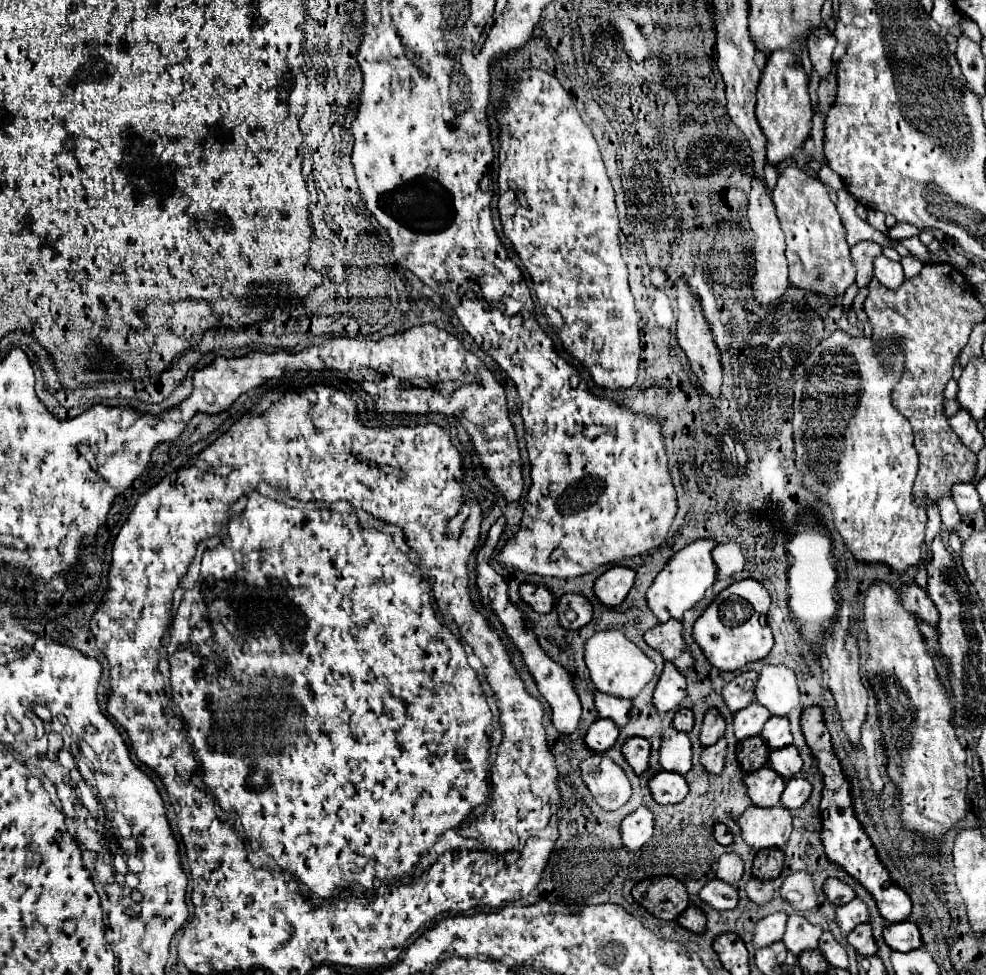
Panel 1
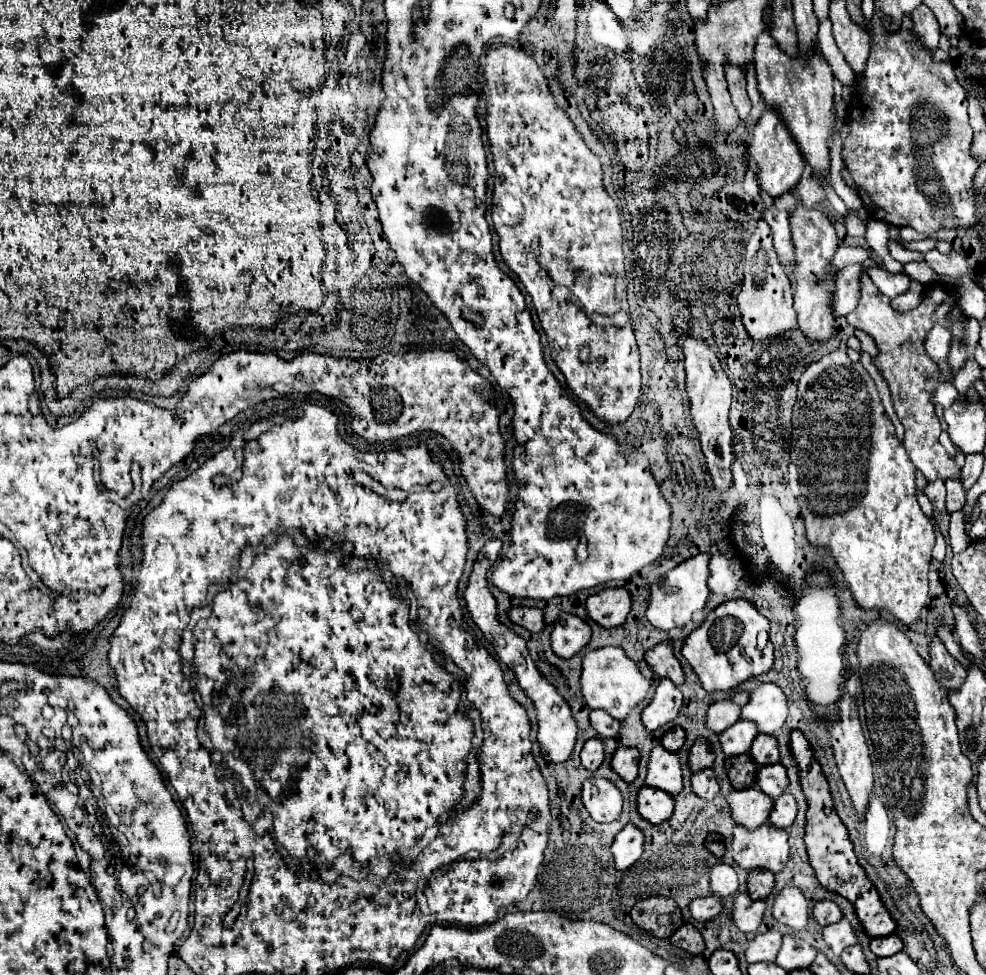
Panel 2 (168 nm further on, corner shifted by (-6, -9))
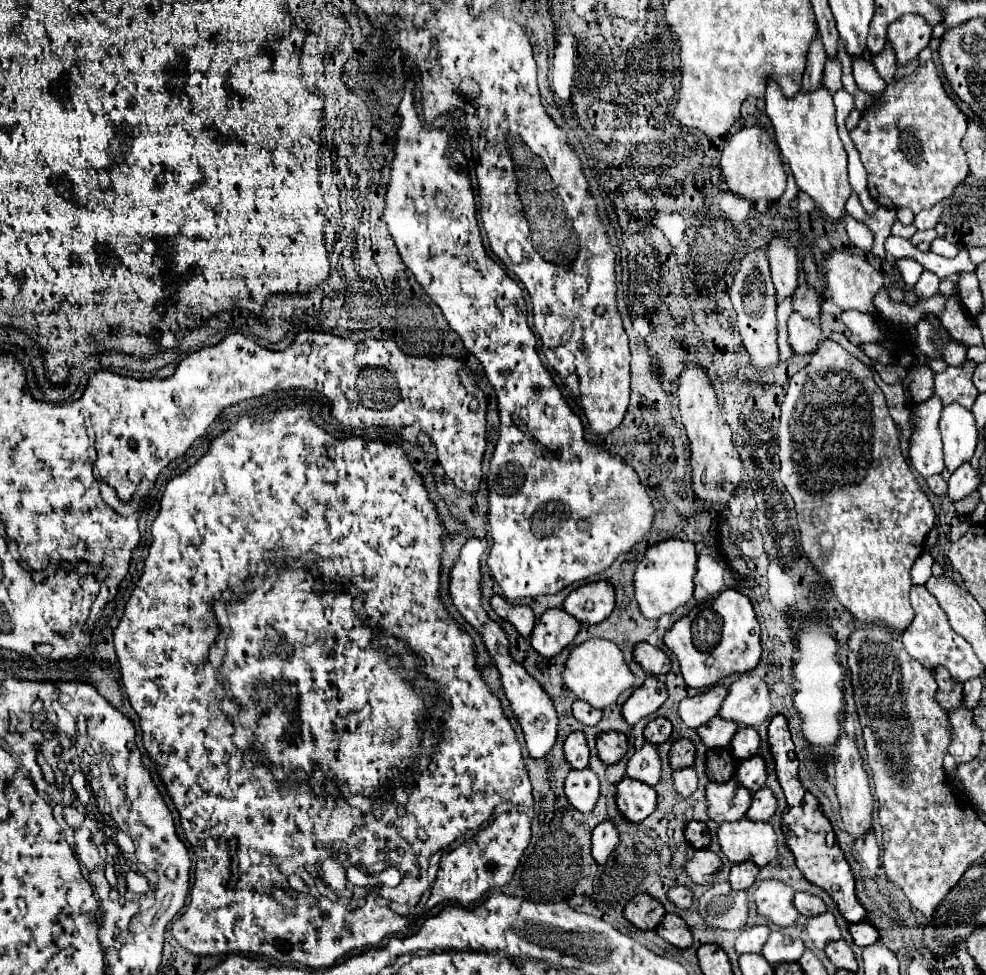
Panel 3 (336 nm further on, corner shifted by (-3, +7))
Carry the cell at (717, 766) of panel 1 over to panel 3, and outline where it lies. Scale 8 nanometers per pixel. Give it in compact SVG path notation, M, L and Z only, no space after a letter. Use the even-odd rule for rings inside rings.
M683 768L673 772L673 788L679 796L687 798L697 788L697 774L693 768Z

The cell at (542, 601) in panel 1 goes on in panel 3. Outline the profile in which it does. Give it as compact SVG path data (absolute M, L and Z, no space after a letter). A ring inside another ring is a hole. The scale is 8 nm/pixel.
M493 596L491 598L491 608L495 610L497 616L501 616L503 620L511 622L515 626L515 630L519 632L519 636L529 638L533 626L535 626L535 618L533 618L533 610L529 606L517 606L517 604L509 604L505 598L501 596Z

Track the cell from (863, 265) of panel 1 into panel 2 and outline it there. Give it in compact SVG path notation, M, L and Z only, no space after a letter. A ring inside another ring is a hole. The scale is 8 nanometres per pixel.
M848 264L838 274L840 276L834 292L834 308L836 308L836 316L848 316L860 300L860 276L864 274L864 266Z

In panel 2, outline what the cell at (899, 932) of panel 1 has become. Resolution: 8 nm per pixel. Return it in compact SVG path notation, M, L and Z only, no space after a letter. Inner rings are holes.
M892 934L892 936L882 936L882 938L872 938L870 940L870 950L884 958L884 956L892 956L896 952L902 952L904 950L904 942L898 934Z

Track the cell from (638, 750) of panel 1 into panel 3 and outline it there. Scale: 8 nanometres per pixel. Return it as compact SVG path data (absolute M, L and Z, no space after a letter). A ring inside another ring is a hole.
M603 732L597 736L597 752L605 764L617 764L627 752L629 740L621 732Z

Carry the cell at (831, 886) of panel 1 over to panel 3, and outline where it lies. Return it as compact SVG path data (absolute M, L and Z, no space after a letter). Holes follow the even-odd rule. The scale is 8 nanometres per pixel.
M797 892L795 898L793 898L793 906L797 908L799 914L803 914L807 918L817 916L817 914L823 914L827 910L821 898L817 898L813 894L807 894L807 892Z

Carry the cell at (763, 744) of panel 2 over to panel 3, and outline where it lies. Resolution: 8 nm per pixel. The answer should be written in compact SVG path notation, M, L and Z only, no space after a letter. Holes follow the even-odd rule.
M739 728L729 744L729 752L735 760L747 760L759 750L759 734L753 728Z

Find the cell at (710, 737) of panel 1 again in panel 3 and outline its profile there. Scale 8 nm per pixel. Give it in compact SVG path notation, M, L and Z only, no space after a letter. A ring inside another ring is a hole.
M687 738L677 740L671 750L669 750L669 764L673 770L681 770L681 768L689 768L695 760L695 746L693 742L689 742Z

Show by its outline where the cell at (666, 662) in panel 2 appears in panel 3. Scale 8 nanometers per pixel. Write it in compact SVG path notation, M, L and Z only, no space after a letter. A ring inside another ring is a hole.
M641 642L635 646L633 650L633 660L651 676L663 676L671 670L671 662L667 658L665 652L661 652L659 648L647 644L647 642Z

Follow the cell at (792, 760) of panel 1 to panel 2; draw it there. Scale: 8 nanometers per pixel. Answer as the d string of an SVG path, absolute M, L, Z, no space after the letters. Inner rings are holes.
M768 764L768 766L758 770L756 784L760 786L762 792L766 792L768 796L772 796L776 800L776 798L780 798L784 794L784 788L790 782L788 782L788 776L786 776L782 764Z

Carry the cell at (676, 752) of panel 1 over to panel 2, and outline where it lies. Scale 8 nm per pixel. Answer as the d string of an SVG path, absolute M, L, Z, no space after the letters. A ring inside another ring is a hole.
M656 744L650 754L646 784L652 788L666 790L670 794L678 794L684 788L678 754L668 752L662 744Z

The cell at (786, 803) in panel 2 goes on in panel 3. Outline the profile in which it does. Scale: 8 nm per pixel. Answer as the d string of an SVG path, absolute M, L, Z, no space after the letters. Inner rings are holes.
M769 788L757 790L753 792L753 800L751 800L747 818L757 820L757 822L769 822L769 818L775 814L775 808L777 808L777 800L773 792Z

